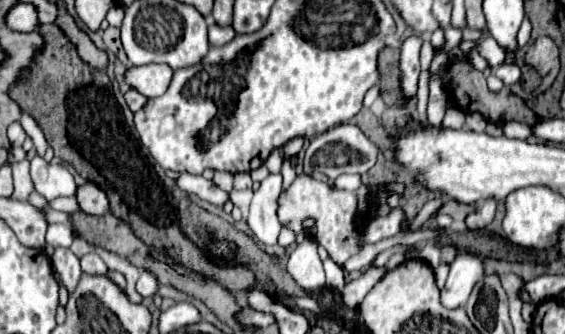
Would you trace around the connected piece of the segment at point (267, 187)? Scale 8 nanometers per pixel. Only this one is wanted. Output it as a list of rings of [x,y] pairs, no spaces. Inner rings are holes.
[[[270,174],[266,180],[262,180],[260,188],[254,192],[254,198],[250,202],[250,216],[248,226],[254,232],[254,236],[262,244],[276,244],[280,234],[280,222],[276,216],[276,198],[282,190],[282,174]]]

